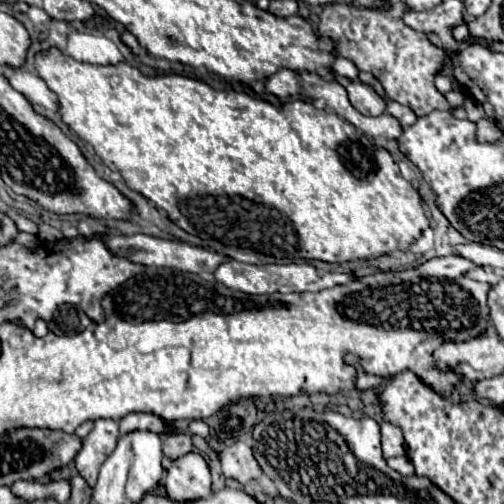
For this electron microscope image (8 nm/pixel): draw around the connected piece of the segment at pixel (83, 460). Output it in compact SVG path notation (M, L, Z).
M96 419L94 429L88 433L88 437L82 443L82 449L78 457L74 459L78 473L88 481L90 487L96 485L98 469L102 461L114 451L114 445L118 441L118 423L112 419Z

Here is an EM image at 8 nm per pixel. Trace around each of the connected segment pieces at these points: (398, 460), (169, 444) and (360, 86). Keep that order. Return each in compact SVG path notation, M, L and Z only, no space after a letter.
M394 457L394 459L388 459L388 465L390 465L392 469L396 469L398 473L402 473L402 475L414 473L414 465L410 463L408 457Z
M164 435L162 437L162 449L164 449L164 455L174 459L174 457L180 457L182 453L190 453L194 451L194 443L192 443L192 437L190 435Z
M350 81L346 91L348 91L348 99L350 99L352 107L356 111L360 111L362 115L384 113L386 103L384 103L384 99L370 85L366 85L362 81Z

